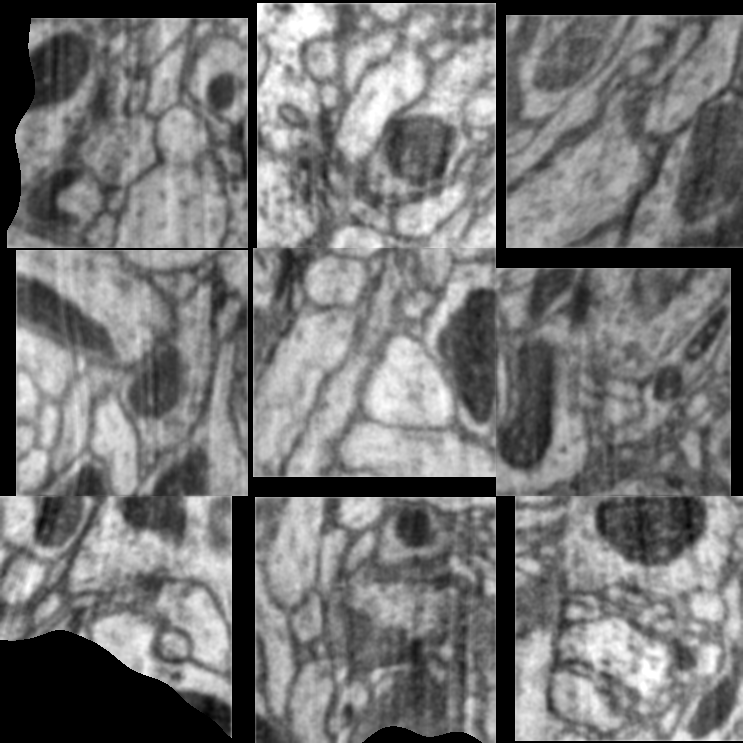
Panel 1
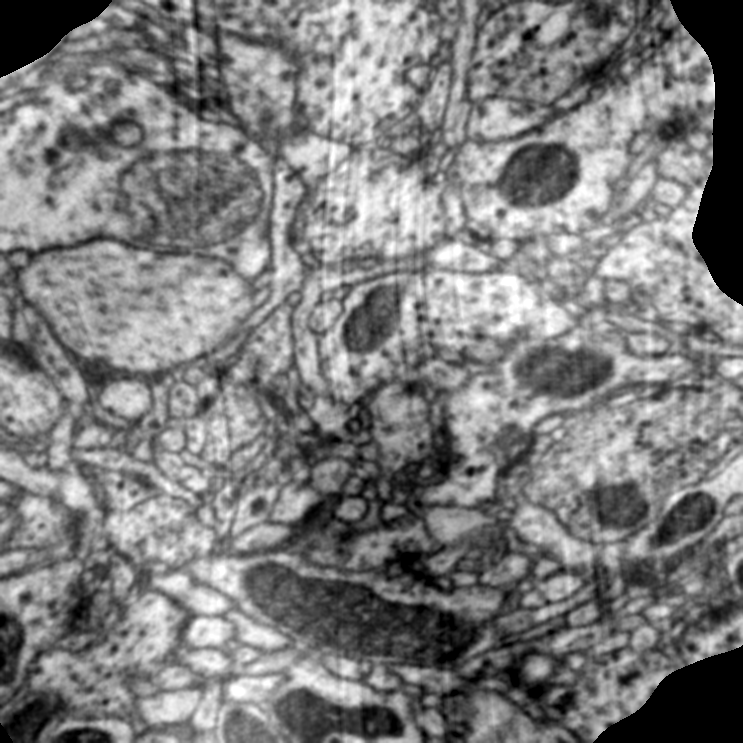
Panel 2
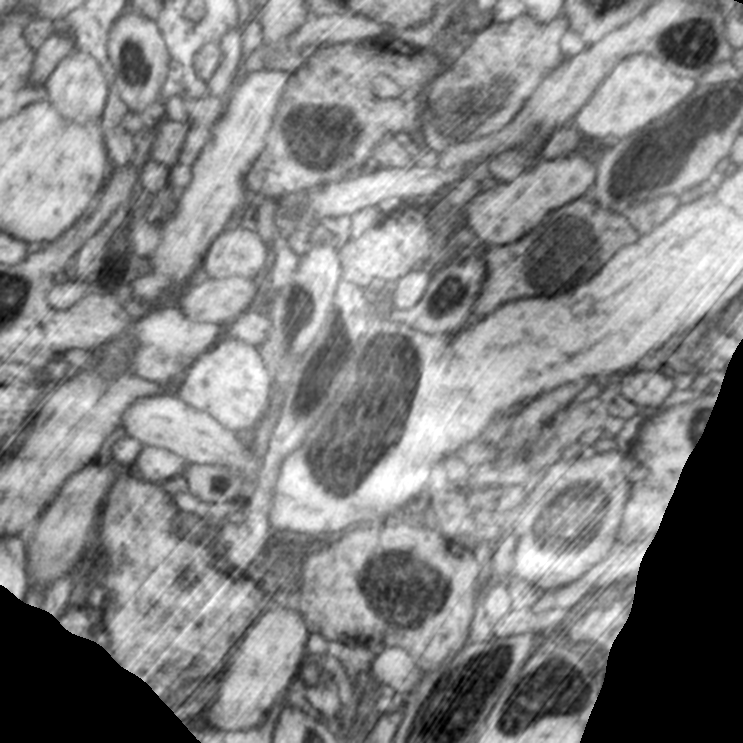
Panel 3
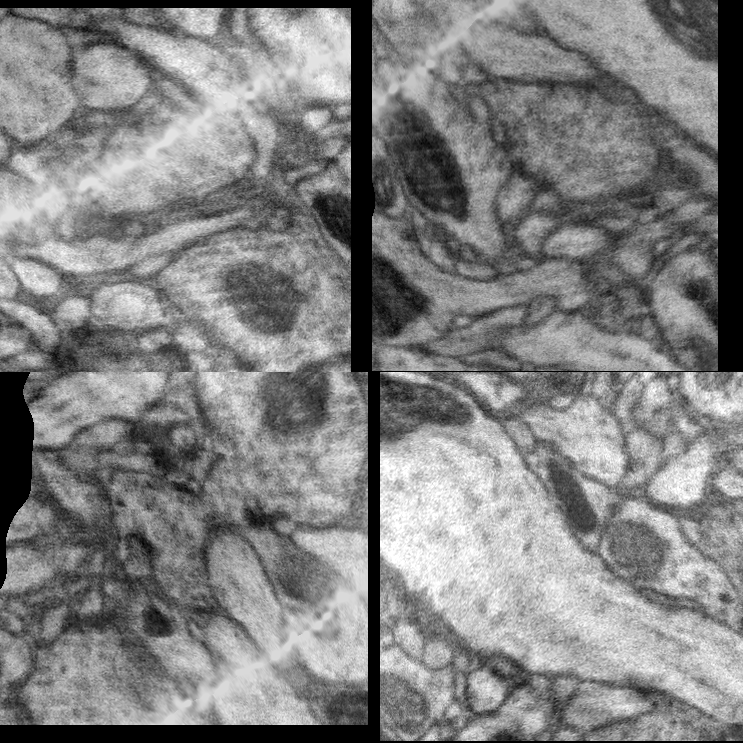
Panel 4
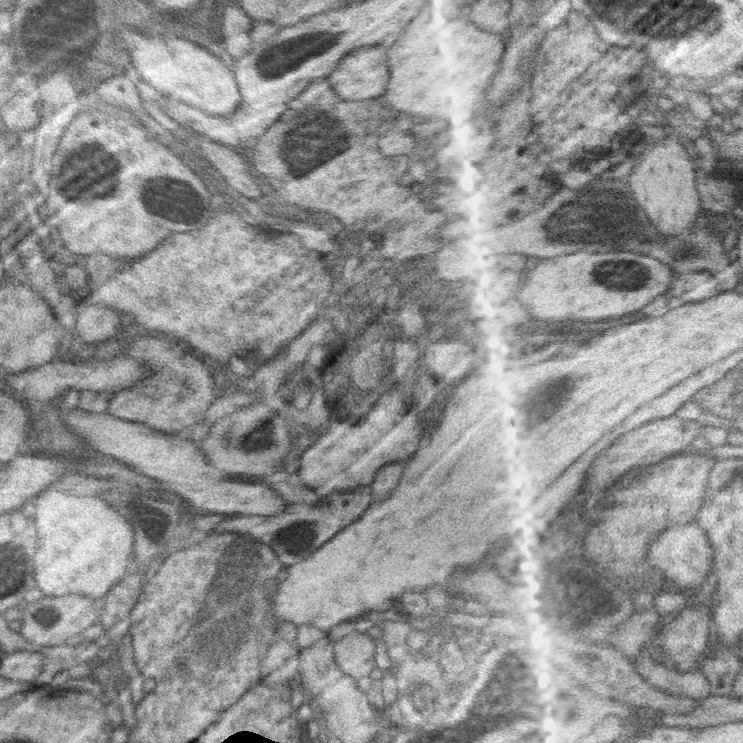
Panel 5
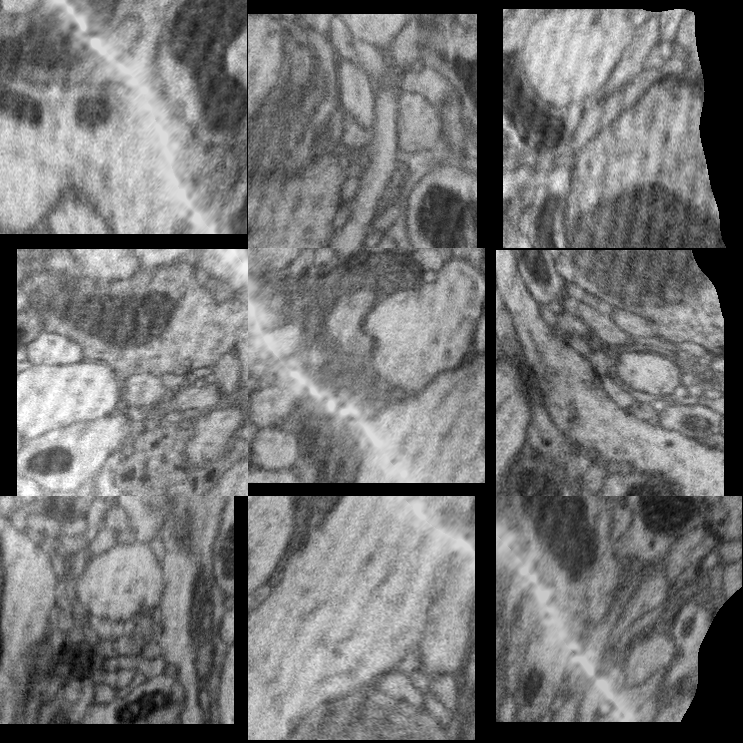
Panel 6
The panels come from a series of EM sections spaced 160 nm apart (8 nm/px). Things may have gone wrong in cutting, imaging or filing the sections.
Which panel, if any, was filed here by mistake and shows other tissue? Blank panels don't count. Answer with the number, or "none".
2

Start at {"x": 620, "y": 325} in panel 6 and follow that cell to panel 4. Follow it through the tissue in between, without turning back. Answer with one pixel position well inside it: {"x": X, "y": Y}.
{"x": 592, "y": 706}

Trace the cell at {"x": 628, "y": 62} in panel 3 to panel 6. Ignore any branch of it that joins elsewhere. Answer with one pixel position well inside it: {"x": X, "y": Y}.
{"x": 568, "y": 52}

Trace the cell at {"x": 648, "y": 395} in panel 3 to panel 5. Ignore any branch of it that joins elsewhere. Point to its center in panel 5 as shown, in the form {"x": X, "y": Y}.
{"x": 354, "y": 654}

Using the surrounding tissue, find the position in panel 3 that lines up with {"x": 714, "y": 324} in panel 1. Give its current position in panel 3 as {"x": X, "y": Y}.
{"x": 564, "y": 413}

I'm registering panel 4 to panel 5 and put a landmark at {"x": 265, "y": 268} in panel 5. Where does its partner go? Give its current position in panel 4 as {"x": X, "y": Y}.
{"x": 262, "y": 265}

